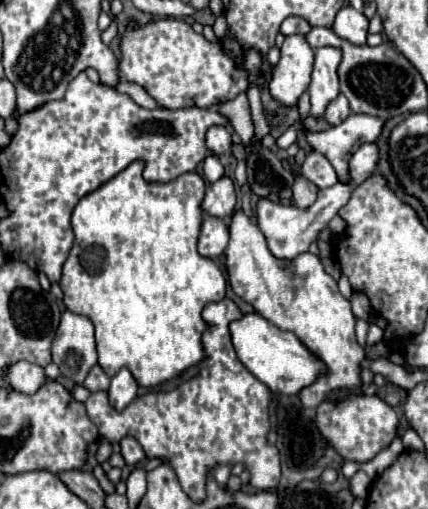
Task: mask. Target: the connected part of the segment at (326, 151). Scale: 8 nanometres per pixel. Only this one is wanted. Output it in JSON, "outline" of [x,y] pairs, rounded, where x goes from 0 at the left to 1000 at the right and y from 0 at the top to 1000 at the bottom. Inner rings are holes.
{"outline":[[[820,224],[806,240],[773,248],[769,255],[750,259],[708,255],[708,263],[731,295],[764,306],[792,354],[811,354],[815,310],[843,283],[876,279],[890,267],[895,248],[900,248],[895,232],[857,224]]]}

